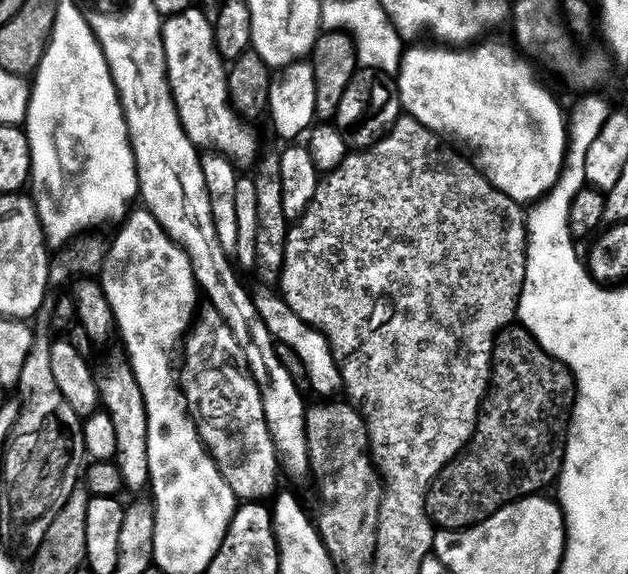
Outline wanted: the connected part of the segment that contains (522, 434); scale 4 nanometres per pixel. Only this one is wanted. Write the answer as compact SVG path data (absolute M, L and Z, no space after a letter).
M507 329L496 347L496 358L501 363L501 373L503 370L506 375L502 378L502 386L493 387L492 401L485 407L480 423L478 450L471 449L455 458L430 489L428 509L435 527L443 530L466 530L488 520L493 514L500 512L500 508L516 500L549 491L546 489L550 485L551 489L561 479L562 466L566 463L568 435L572 430L578 383L570 373L570 368L559 358L552 357L529 330L514 329Z

